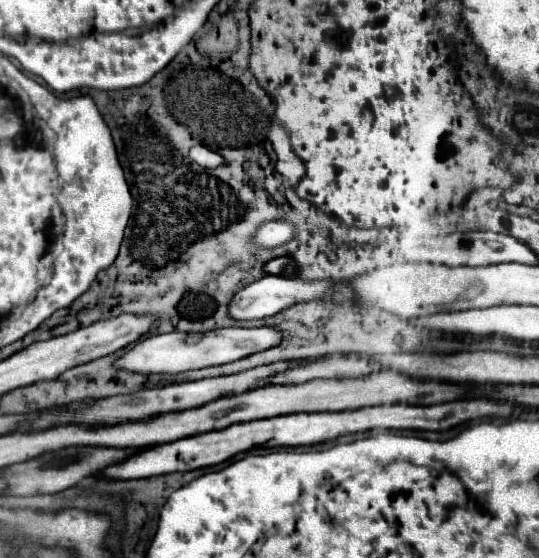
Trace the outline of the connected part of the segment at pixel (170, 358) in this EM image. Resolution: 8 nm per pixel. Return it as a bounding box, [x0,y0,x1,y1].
[115,328,281,374]

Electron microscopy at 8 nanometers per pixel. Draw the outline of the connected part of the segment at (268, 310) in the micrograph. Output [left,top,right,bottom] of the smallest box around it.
[229,276,333,320]

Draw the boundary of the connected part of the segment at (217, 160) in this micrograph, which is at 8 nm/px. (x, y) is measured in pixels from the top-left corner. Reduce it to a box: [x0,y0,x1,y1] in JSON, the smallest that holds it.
[189,144,223,168]

